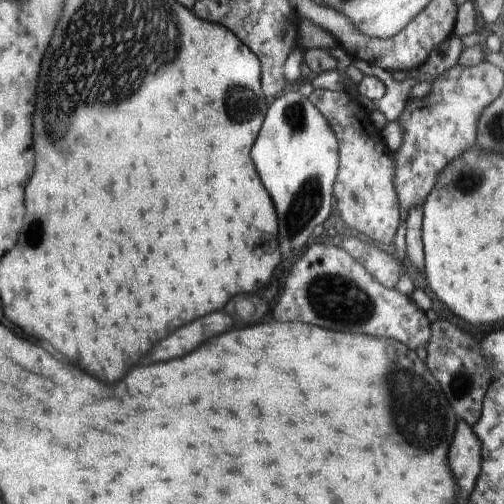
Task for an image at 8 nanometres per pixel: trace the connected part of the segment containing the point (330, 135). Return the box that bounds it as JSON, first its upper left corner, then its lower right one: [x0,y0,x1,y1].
[252,90,339,250]

